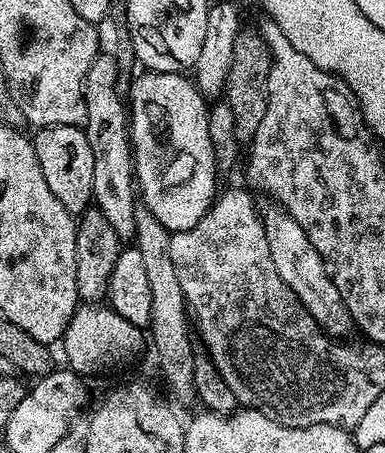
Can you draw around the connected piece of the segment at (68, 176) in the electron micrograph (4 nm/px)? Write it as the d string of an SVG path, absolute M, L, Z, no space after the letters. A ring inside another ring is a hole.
M56 125L40 127L33 132L32 142L36 149L36 157L40 161L40 169L44 169L44 181L48 181L48 189L56 196L56 201L68 209L75 217L91 206L94 197L94 162L92 161L92 145L88 145L88 137L82 127Z

